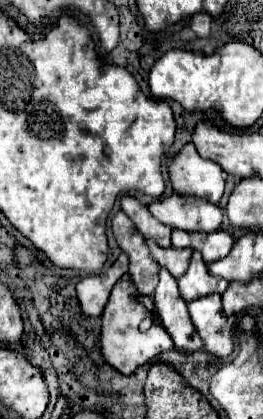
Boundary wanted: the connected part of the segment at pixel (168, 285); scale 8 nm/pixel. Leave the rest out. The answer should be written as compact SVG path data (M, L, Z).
M161 268L159 272L159 284L153 298L159 320L165 324L169 336L175 342L175 348L185 352L195 352L203 348L203 340L189 318L187 302L179 294L177 280L165 268Z

